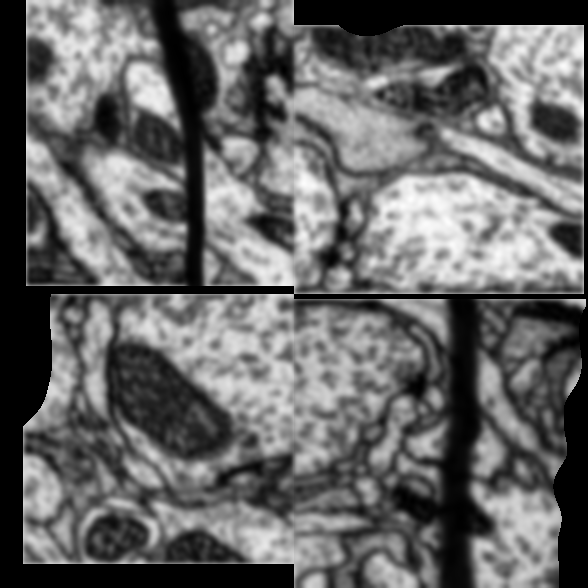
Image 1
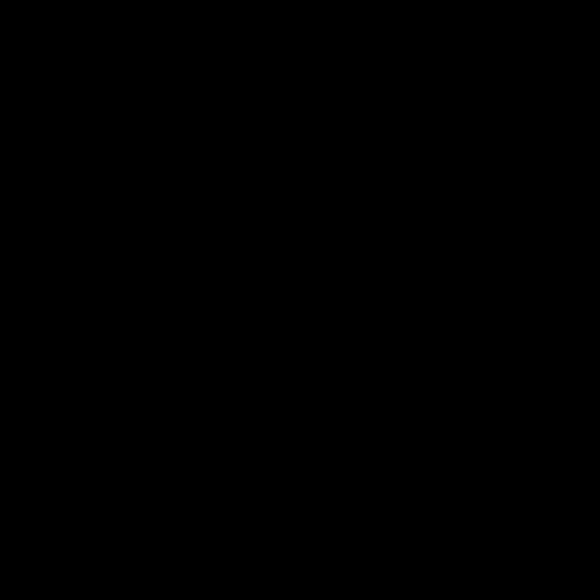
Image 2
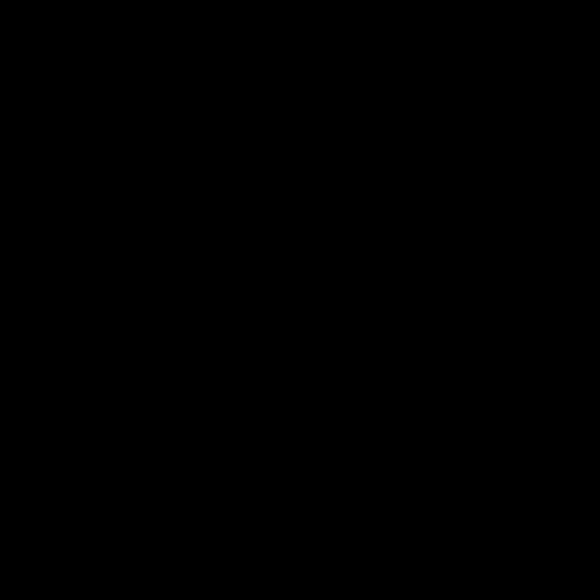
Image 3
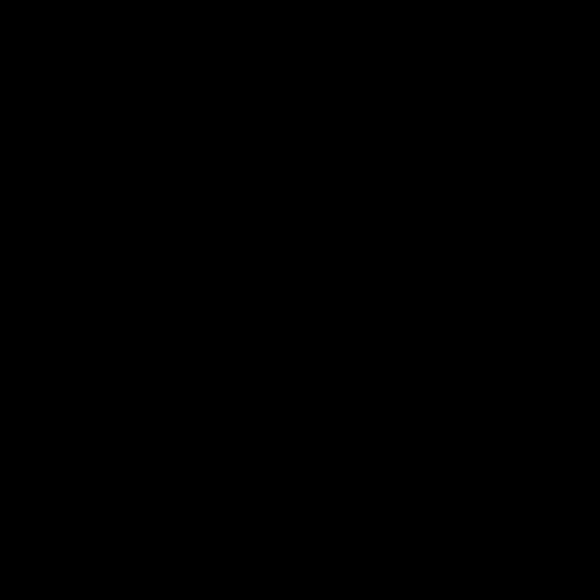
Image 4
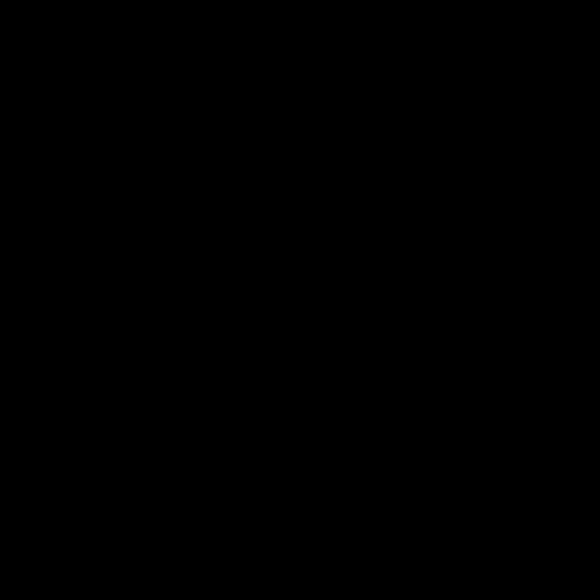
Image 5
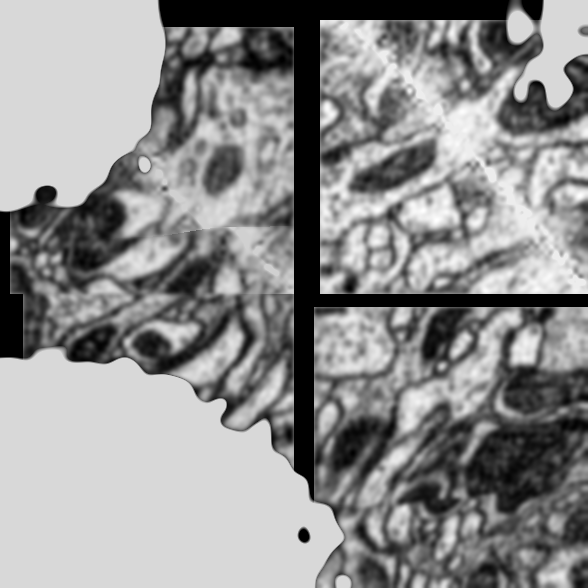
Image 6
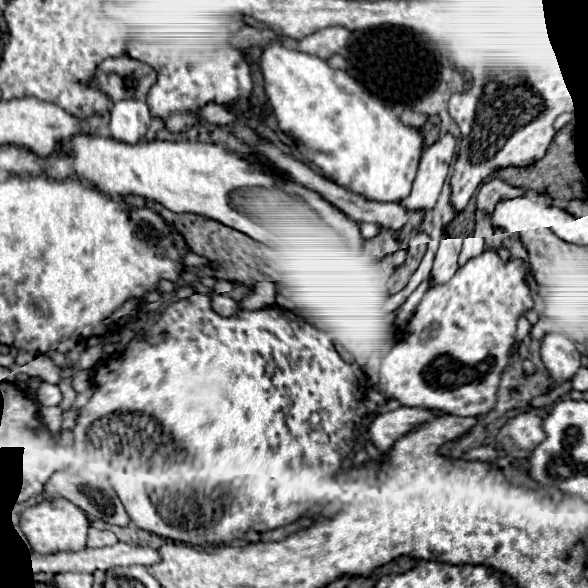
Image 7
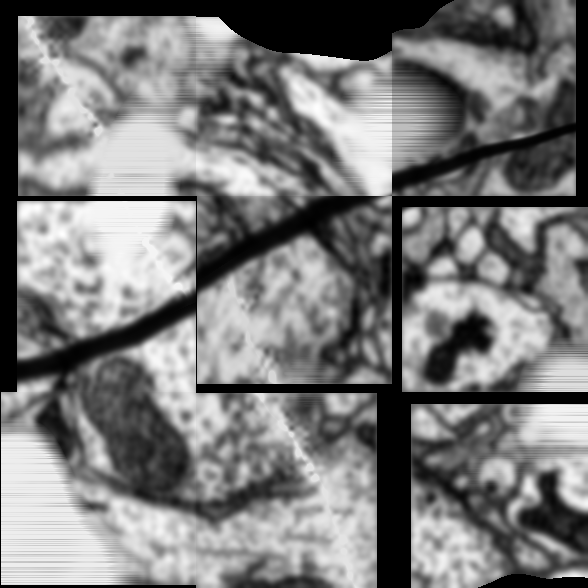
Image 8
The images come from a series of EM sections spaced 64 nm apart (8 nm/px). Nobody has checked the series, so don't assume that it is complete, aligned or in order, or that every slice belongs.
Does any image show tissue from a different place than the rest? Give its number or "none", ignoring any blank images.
6

